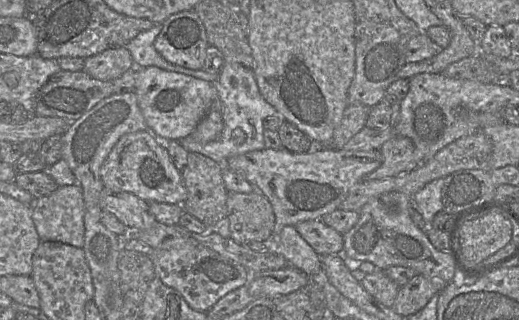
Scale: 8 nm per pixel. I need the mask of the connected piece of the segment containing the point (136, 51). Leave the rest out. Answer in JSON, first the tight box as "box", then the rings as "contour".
{"box":[125,23,219,84],"contour":[[[156,23],[150,29],[140,32],[125,45],[136,67],[156,66],[164,70],[183,73],[216,84],[219,74],[208,73],[203,69],[194,70],[185,68],[165,60],[154,47],[154,41],[161,30],[162,23]]]}

